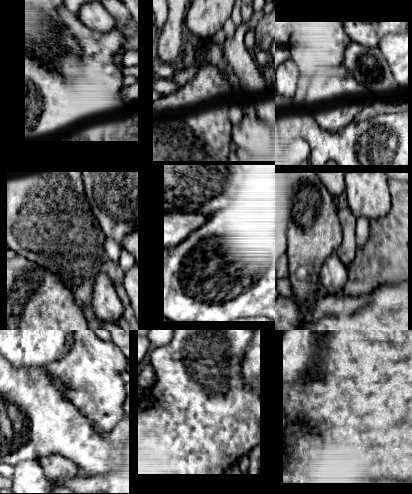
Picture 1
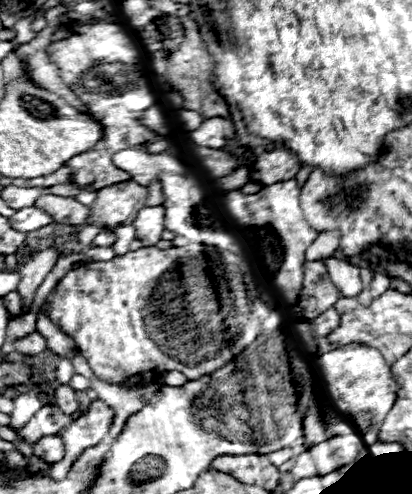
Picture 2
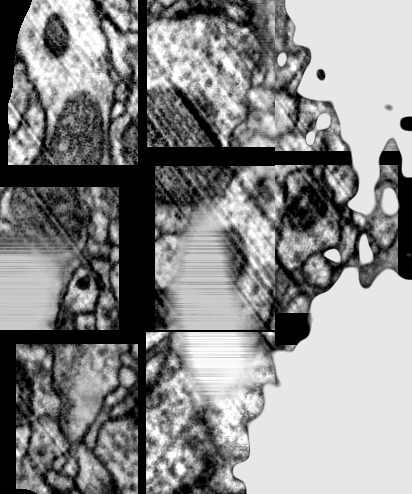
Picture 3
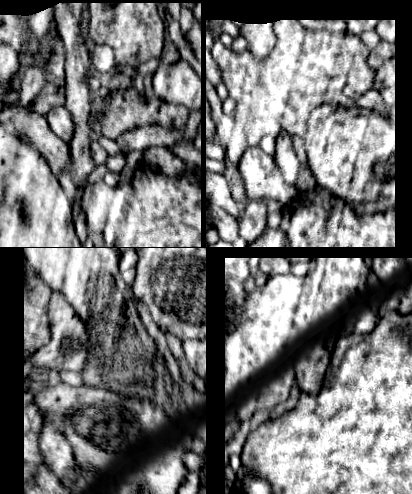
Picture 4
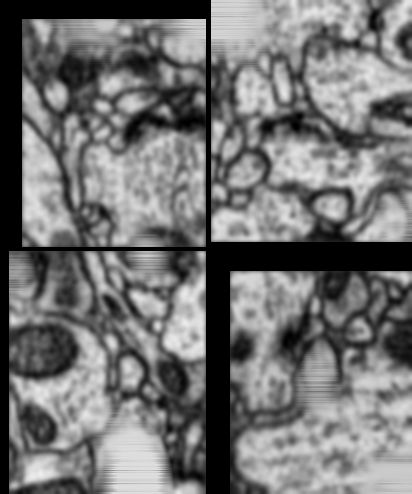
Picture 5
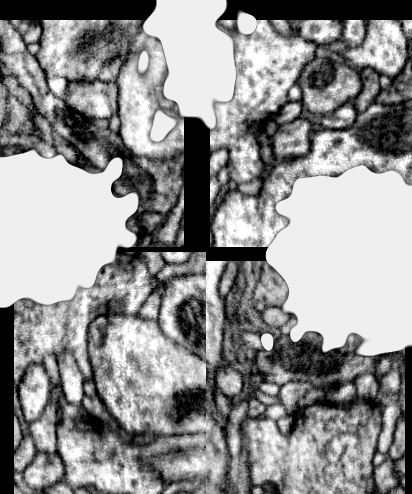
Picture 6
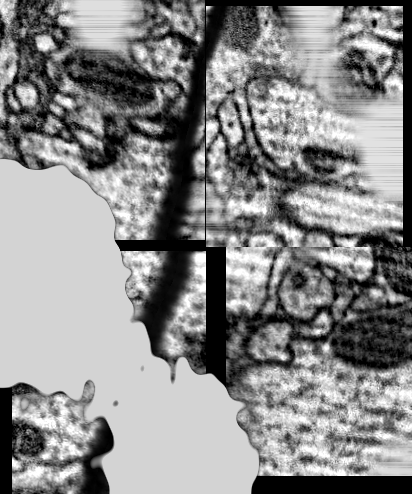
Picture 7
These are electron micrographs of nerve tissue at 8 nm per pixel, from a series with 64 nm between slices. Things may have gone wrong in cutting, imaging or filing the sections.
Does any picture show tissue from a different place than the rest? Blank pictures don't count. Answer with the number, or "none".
none

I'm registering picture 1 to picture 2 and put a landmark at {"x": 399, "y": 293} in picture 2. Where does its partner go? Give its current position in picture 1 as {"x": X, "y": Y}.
{"x": 120, "y": 401}

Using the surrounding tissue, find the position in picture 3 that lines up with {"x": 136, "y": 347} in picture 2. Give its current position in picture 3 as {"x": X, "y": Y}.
{"x": 164, "y": 70}

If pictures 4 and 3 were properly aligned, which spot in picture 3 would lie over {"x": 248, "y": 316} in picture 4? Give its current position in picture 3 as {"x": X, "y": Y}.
{"x": 226, "y": 181}

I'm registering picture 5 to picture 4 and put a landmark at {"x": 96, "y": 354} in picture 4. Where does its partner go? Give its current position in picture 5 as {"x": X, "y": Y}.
{"x": 40, "y": 284}

